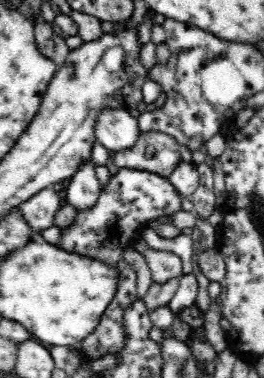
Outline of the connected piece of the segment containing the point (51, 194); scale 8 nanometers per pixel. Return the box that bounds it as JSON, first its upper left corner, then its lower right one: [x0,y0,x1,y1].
[20,188,60,241]

